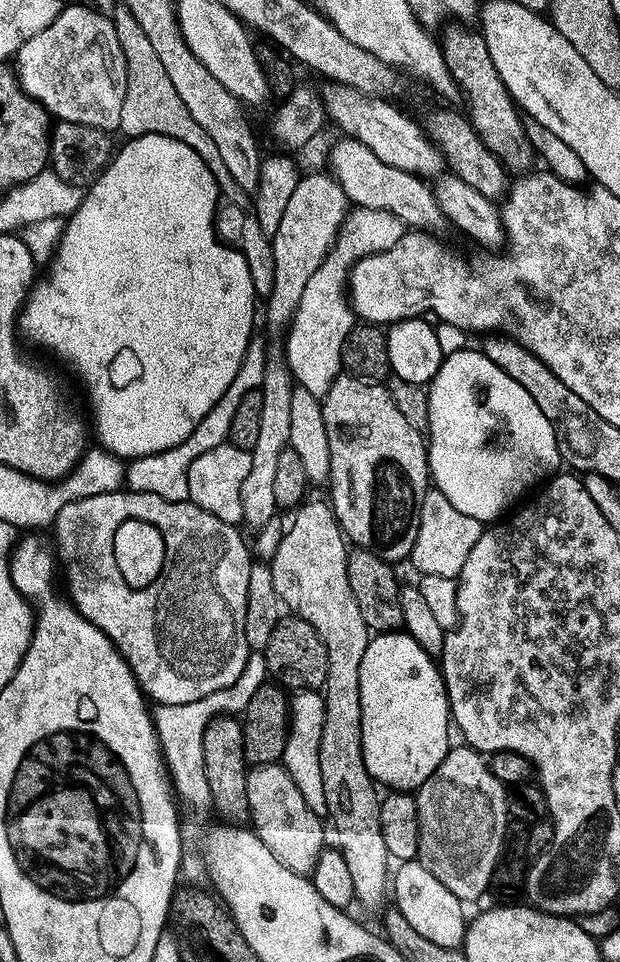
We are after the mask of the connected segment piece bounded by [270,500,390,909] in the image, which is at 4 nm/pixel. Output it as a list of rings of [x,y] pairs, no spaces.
[[[316,500],[313,504],[304,502],[295,509],[296,517],[292,525],[284,532],[284,537],[276,544],[276,553],[270,557],[274,590],[278,590],[280,603],[289,613],[301,616],[316,633],[328,651],[328,677],[322,692],[326,722],[322,722],[322,787],[326,790],[327,819],[332,820],[336,827],[338,849],[346,858],[346,866],[350,866],[350,874],[354,874],[354,894],[356,904],[364,908],[379,909],[390,896],[390,857],[388,847],[382,838],[380,825],[381,793],[372,775],[366,770],[366,762],[362,758],[362,702],[358,686],[358,670],[362,666],[362,654],[370,639],[370,629],[362,622],[362,613],[358,610],[358,602],[354,602],[354,594],[350,594],[350,578],[348,577],[348,553],[344,548],[346,537],[336,521],[336,513],[327,503]]]

